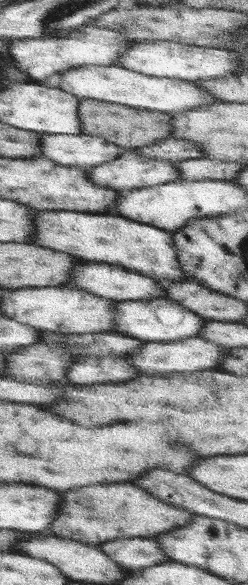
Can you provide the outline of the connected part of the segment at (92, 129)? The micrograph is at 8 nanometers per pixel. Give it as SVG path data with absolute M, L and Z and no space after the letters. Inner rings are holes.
M94 98L83 99L80 115L83 120L82 133L102 135L102 137L106 137L106 139L127 148L128 151L138 149L138 147L154 145L155 142L162 141L162 139L170 139L175 130L175 125L173 125L174 117L170 112L143 110L122 103Z

